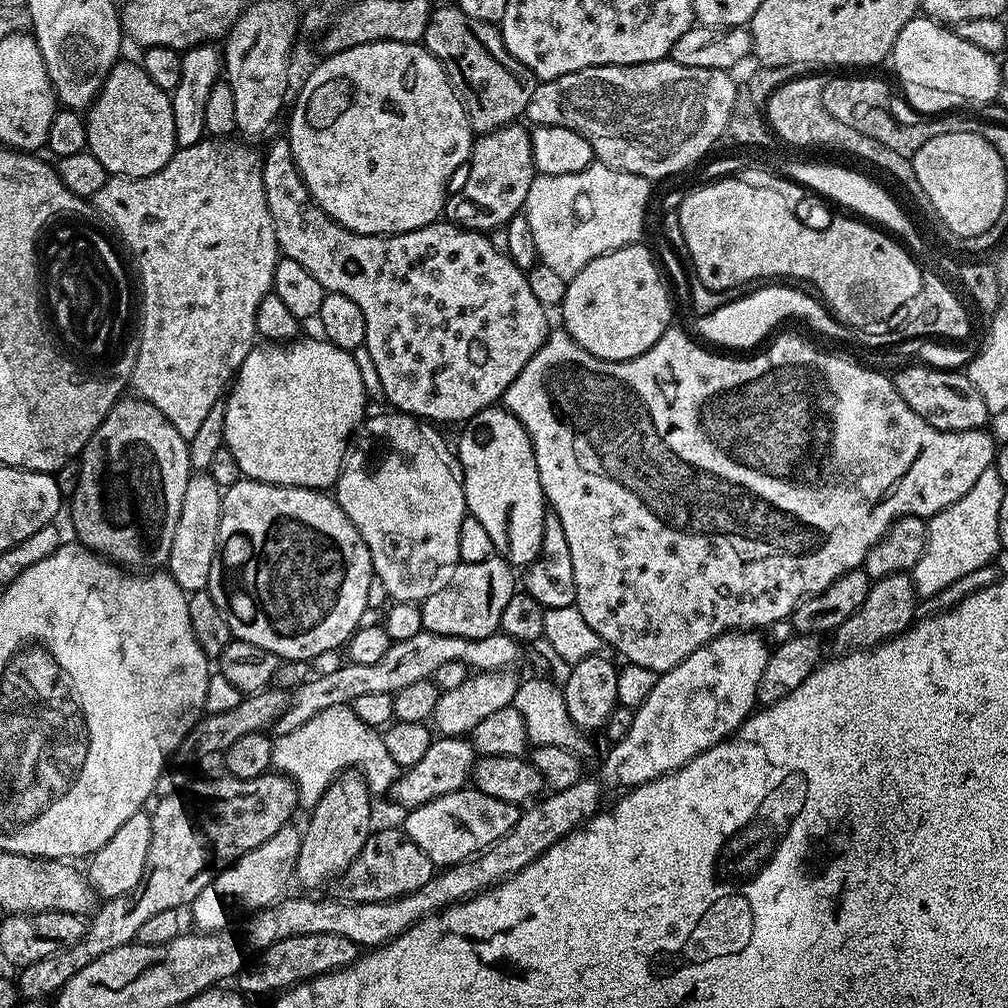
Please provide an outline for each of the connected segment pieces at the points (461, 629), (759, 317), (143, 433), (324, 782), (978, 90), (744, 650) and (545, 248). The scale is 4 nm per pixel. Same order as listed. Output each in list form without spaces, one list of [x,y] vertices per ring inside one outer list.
[[[499,554],[486,558],[486,562],[457,564],[450,582],[420,604],[424,631],[471,640],[493,636],[500,631],[500,619],[502,610],[506,610],[506,602],[510,602],[512,595],[518,591],[518,576],[512,572],[515,572],[513,565]]]
[[[765,284],[762,290],[756,290],[745,298],[736,299],[718,308],[714,313],[699,319],[698,330],[703,341],[713,340],[715,347],[726,350],[742,350],[741,352],[755,349],[774,328],[782,322],[792,318],[802,320],[816,333],[832,340],[846,340],[852,334],[851,327],[832,315],[828,306],[820,299],[810,297],[804,291],[792,284],[774,286]]]
[[[121,398],[117,400],[116,405],[110,410],[110,414],[106,414],[106,418],[102,422],[102,426],[98,426],[98,430],[94,430],[94,434],[90,438],[90,442],[86,442],[83,452],[80,453],[78,461],[80,464],[80,477],[78,478],[77,490],[70,499],[72,505],[72,528],[76,531],[75,539],[88,548],[91,552],[97,552],[99,556],[106,556],[119,564],[121,568],[127,568],[136,574],[147,574],[153,570],[160,570],[167,565],[170,558],[170,542],[174,538],[174,526],[178,526],[178,514],[182,514],[182,498],[186,498],[186,482],[188,481],[190,473],[193,471],[190,458],[188,457],[189,441],[182,438],[182,434],[178,434],[178,430],[174,430],[174,426],[170,426],[170,422],[166,422],[166,414],[162,414],[162,410],[154,410],[154,406],[150,406],[145,400],[139,398]]]
[[[347,704],[330,706],[330,710],[322,710],[322,714],[314,714],[310,722],[298,726],[298,730],[290,730],[290,734],[276,736],[272,741],[273,756],[271,767],[275,771],[288,776],[296,784],[299,807],[310,810],[326,794],[326,790],[338,778],[341,772],[357,767],[363,772],[368,789],[373,794],[391,793],[394,782],[402,769],[390,750],[386,750],[383,735],[372,728]]]
[[[917,14],[913,20],[902,26],[902,34],[892,47],[890,65],[896,71],[908,100],[916,108],[924,108],[927,104],[936,104],[943,96],[953,96],[956,100],[965,100],[968,104],[988,104],[1000,96],[1000,88],[1004,84],[1001,72],[1001,61],[986,50],[978,50],[966,38],[958,38],[951,27],[945,26],[923,14]]]
[[[756,630],[724,632],[690,654],[690,658],[678,662],[674,670],[659,673],[654,690],[650,690],[650,698],[646,698],[646,702],[642,702],[642,706],[634,711],[630,734],[611,745],[612,749],[604,760],[605,782],[612,788],[620,788],[619,790],[637,788],[678,771],[698,754],[710,750],[733,735],[752,715],[758,704],[758,682],[762,682],[762,670],[766,670],[770,651],[769,641],[764,641],[760,636],[763,635]]]
[[[594,162],[586,170],[574,174],[557,176],[536,175],[522,215],[530,222],[530,231],[534,234],[534,246],[538,246],[539,263],[550,266],[564,280],[570,281],[580,273],[594,258],[604,256],[628,244],[635,244],[644,232],[644,215],[648,212],[648,195],[653,185],[644,176],[614,170],[610,166]]]

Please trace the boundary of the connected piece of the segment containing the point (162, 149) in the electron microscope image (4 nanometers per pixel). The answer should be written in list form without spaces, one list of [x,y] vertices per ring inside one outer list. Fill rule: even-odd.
[[[127,58],[121,59],[108,71],[102,90],[87,109],[86,119],[87,151],[92,152],[113,177],[149,176],[162,170],[176,153],[178,145],[171,95],[154,86],[150,74],[146,74],[139,63],[132,61],[131,64]]]

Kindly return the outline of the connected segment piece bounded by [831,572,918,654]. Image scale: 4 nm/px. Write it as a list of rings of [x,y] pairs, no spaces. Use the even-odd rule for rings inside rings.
[[[907,572],[890,574],[881,580],[872,581],[872,589],[870,594],[866,594],[866,602],[862,602],[859,610],[846,622],[842,622],[842,626],[838,626],[831,637],[833,653],[862,652],[878,647],[885,640],[893,640],[907,628],[911,628],[917,619],[916,602],[918,595],[915,582]]]

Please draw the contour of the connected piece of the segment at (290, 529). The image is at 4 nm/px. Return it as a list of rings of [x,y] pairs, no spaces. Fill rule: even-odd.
[[[242,478],[234,486],[223,489],[222,518],[218,522],[218,546],[214,554],[214,566],[210,566],[210,582],[206,591],[214,598],[214,606],[222,610],[222,618],[230,626],[233,637],[237,640],[254,642],[254,646],[262,646],[262,650],[270,650],[270,654],[279,656],[281,661],[306,660],[315,661],[315,656],[323,652],[332,652],[335,648],[343,649],[357,628],[361,627],[364,614],[369,611],[367,594],[372,576],[372,559],[366,542],[362,542],[362,534],[350,522],[350,518],[338,506],[338,502],[327,491],[319,488],[291,488],[277,484],[263,484],[257,480]]]

